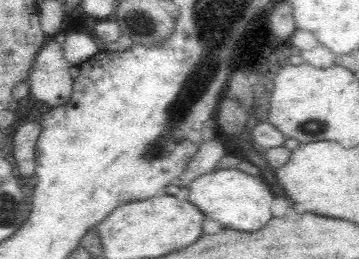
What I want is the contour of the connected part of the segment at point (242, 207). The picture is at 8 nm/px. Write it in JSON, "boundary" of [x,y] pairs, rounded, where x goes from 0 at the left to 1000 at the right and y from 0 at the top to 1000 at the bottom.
{"boundary":[[[596,653],[585,668],[557,676],[526,722],[521,768],[565,819],[593,876],[630,876],[663,892],[713,892],[760,842],[752,799],[758,753],[747,718],[727,683],[646,653]]]}

